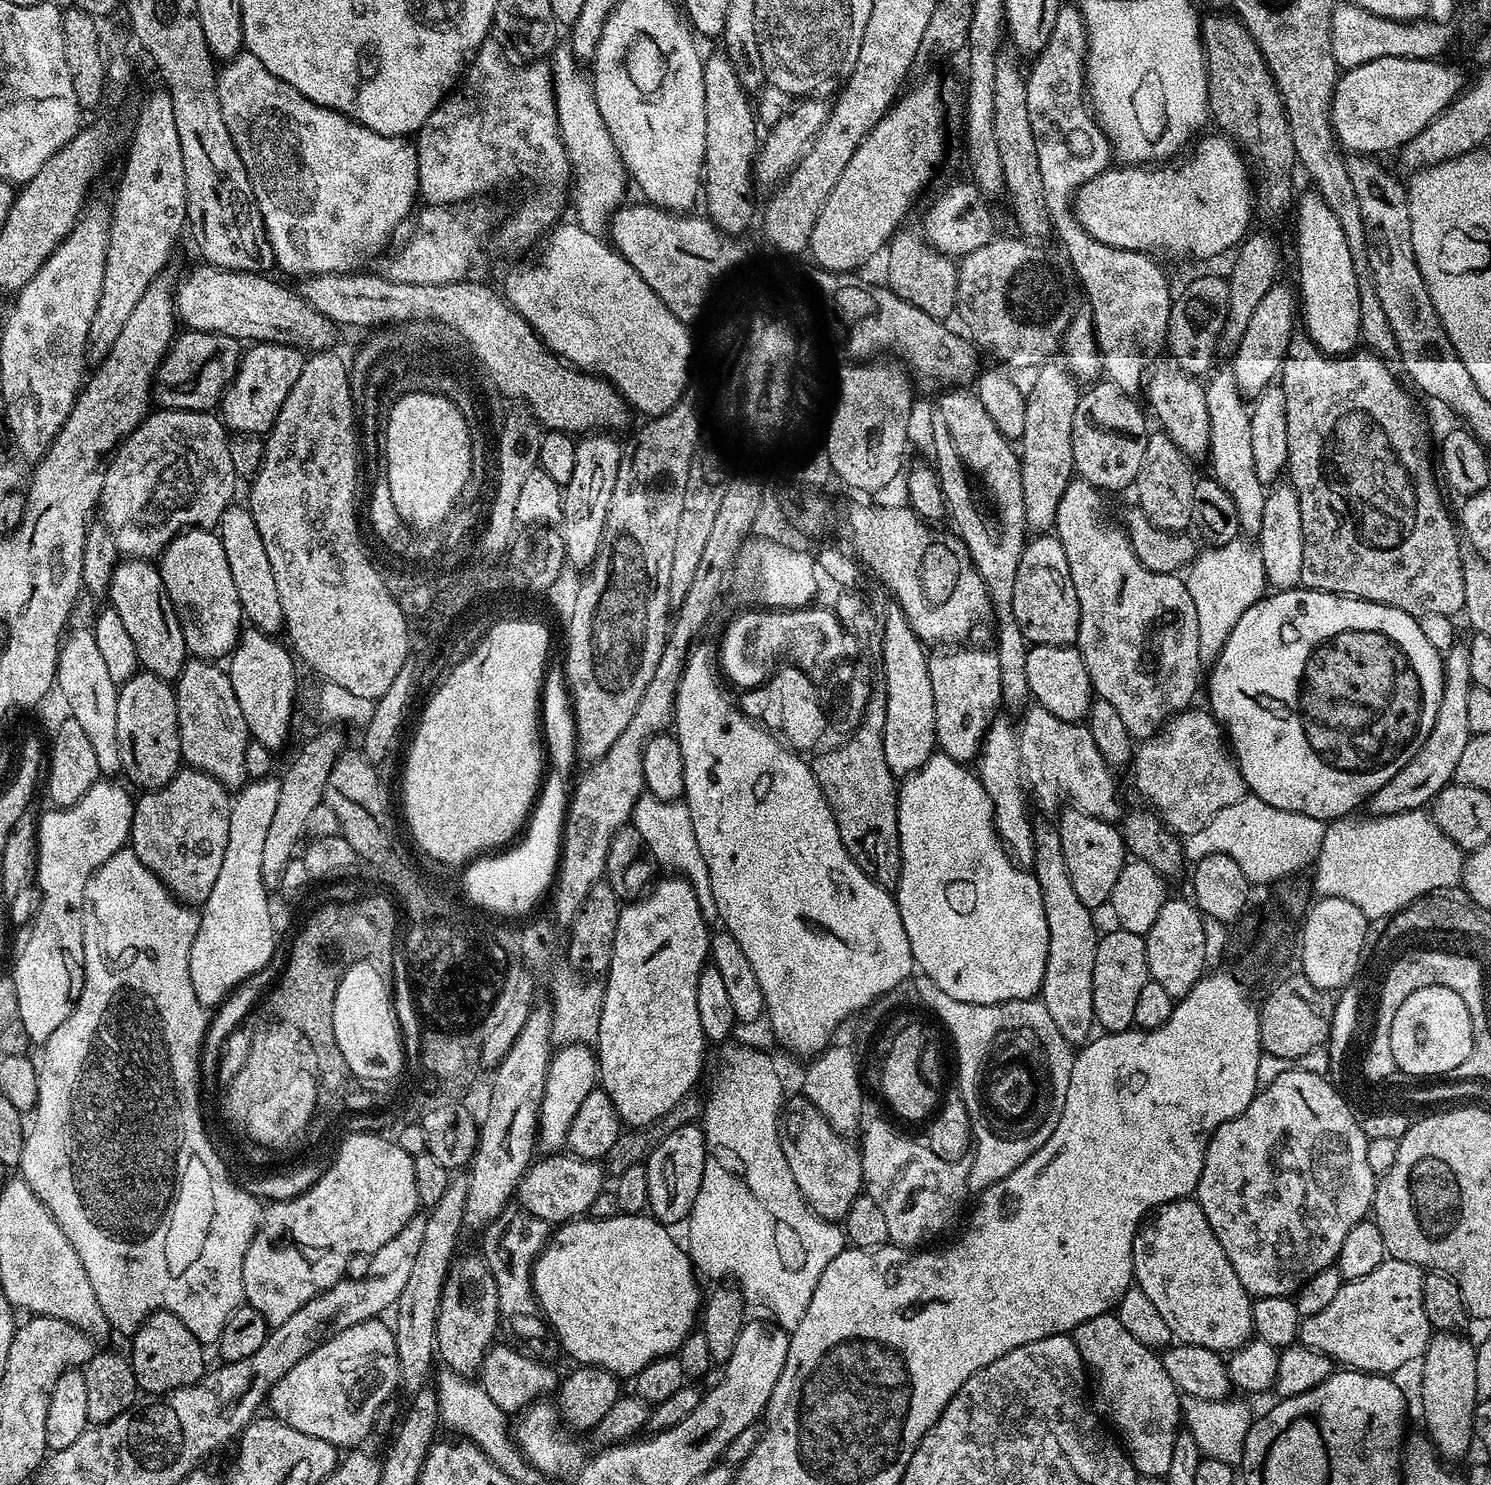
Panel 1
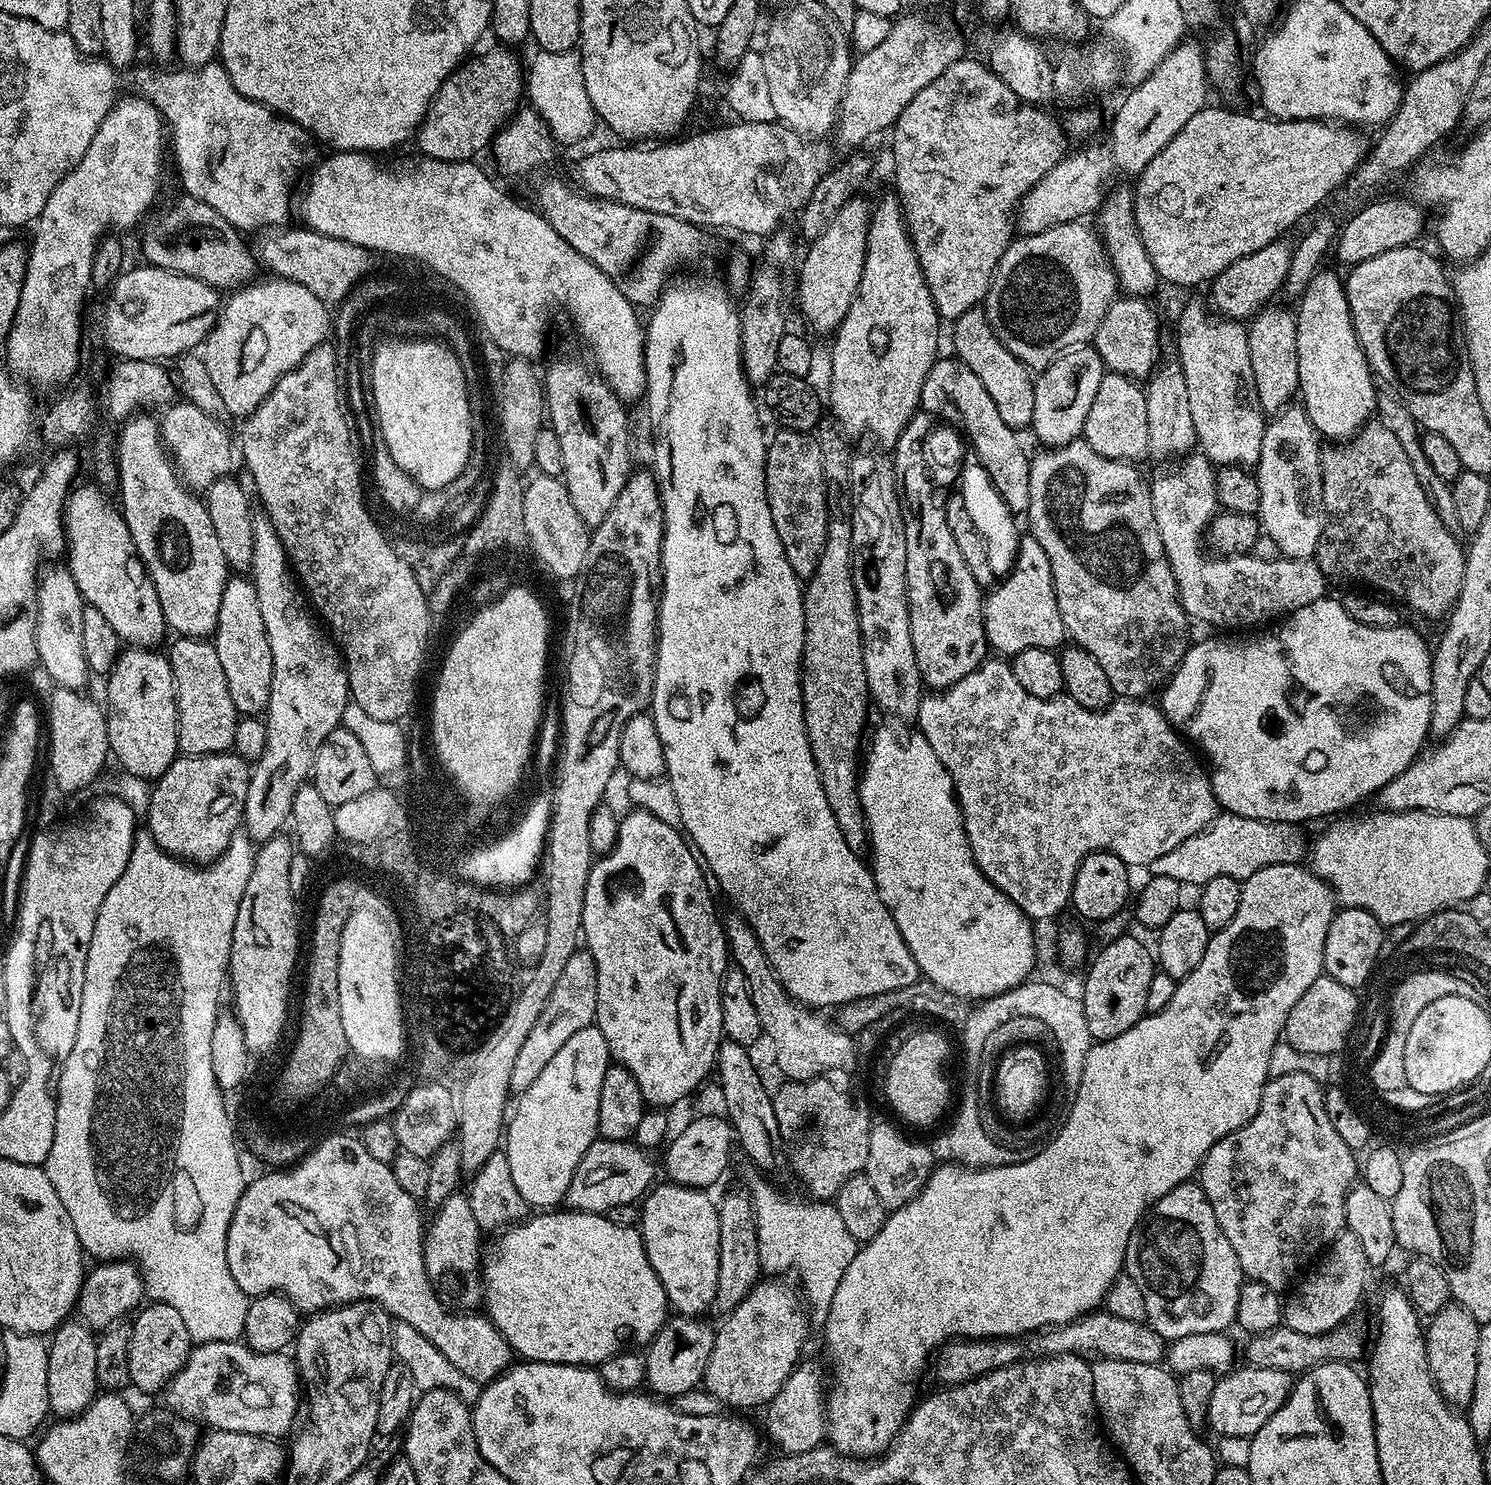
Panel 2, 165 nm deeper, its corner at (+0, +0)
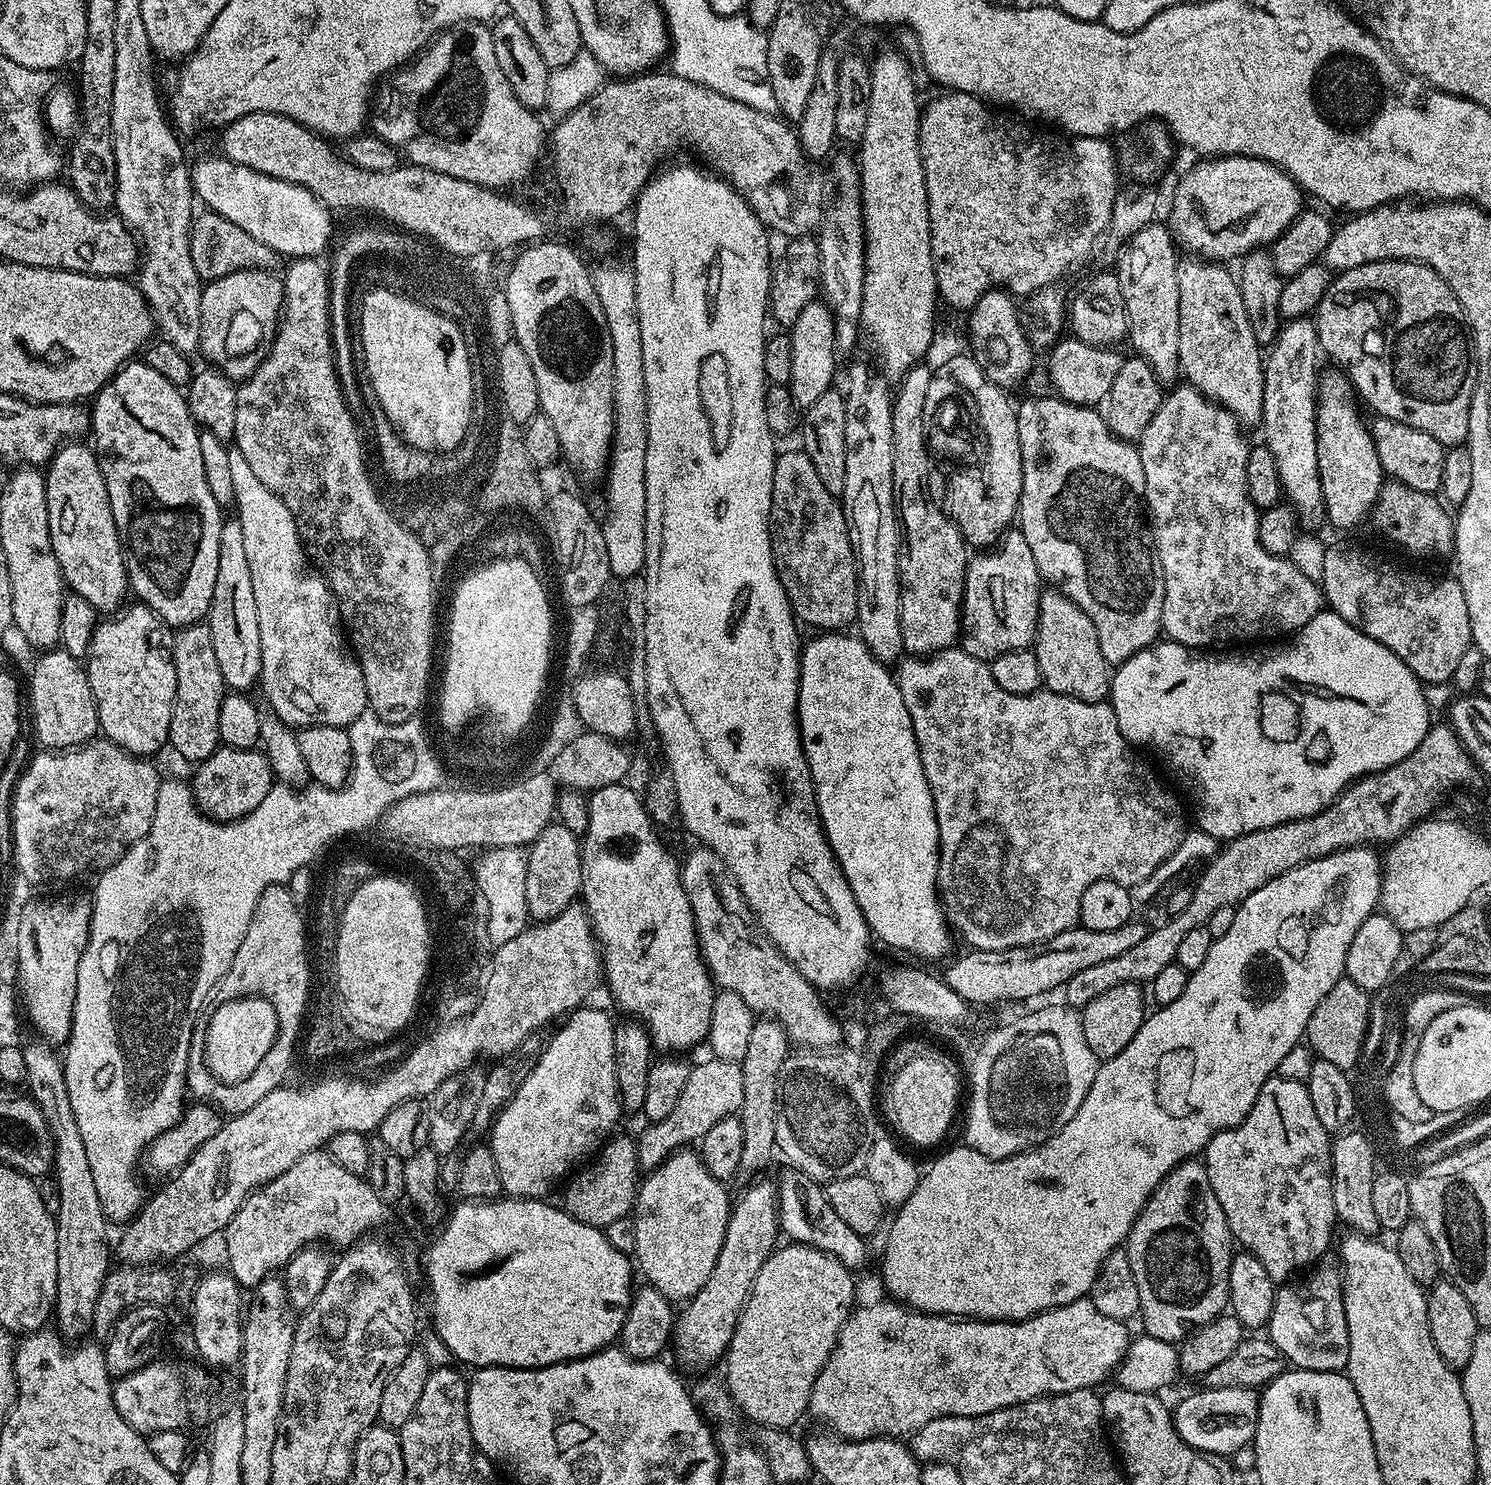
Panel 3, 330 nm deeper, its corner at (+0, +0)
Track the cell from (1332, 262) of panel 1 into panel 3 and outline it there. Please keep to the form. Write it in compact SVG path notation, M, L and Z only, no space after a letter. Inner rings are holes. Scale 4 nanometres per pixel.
M1332 370L1329 376L1327 373L1321 379L1316 393L1318 470L1326 520L1336 528L1352 528L1363 520L1365 523L1380 493L1380 485L1386 480L1369 425L1366 420L1364 424L1356 404L1358 405L1358 400L1352 382L1345 373Z

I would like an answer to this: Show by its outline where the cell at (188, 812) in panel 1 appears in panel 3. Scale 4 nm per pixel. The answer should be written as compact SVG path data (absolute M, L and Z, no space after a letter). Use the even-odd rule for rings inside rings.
M219 747L210 758L199 761L195 765L196 773L190 779L192 795L200 811L213 820L227 822L240 820L249 816L258 806L262 806L262 798L270 794L274 783L272 767L263 751L256 748Z

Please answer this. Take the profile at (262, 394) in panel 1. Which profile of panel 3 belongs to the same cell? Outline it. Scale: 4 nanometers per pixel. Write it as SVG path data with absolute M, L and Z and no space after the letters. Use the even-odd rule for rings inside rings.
M247 268L207 281L200 293L199 351L209 365L219 368L233 382L243 382L260 363L260 347L276 335L284 307L284 288L279 275L262 268Z

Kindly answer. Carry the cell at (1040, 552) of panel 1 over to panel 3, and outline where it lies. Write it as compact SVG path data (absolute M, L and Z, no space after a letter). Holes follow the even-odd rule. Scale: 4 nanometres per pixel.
M1018 530L1005 531L991 550L973 555L964 575L964 597L960 603L959 647L974 658L991 662L1003 652L1028 648L1036 638L1038 606L1042 591L1042 577L1030 551L1030 542Z

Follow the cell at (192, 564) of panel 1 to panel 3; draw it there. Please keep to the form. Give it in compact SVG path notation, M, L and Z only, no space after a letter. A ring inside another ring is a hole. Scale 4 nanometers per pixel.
M129 362L105 381L91 401L90 436L96 439L94 451L97 460L100 461L100 473L106 482L106 494L110 498L110 510L114 514L114 526L120 535L120 543L124 546L124 564L128 567L128 583L134 596L136 592L135 599L147 604L164 621L165 625L183 626L201 623L207 617L208 607L214 598L214 578L218 578L218 542L220 541L222 508L214 500L214 496L207 486L205 471L202 468L201 451L199 450L200 432L188 409L185 393L177 385L171 384L162 374L158 374L158 370L154 370L148 364Z

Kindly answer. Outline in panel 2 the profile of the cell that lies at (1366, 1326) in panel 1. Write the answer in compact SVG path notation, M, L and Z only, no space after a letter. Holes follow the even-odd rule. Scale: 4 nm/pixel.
M1356 1322L1339 1324L1334 1330L1326 1334L1298 1334L1298 1330L1278 1327L1264 1333L1263 1336L1252 1336L1249 1344L1242 1348L1249 1365L1254 1368L1269 1368L1270 1370L1286 1370L1293 1374L1303 1374L1309 1368L1316 1368L1319 1364L1333 1362L1356 1362L1360 1355L1366 1352L1364 1332Z

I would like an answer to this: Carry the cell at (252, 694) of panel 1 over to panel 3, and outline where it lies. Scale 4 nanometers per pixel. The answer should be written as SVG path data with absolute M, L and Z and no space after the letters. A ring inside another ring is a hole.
M239 518L225 519L220 526L218 542L218 578L214 578L214 598L208 607L206 623L210 639L214 641L214 655L218 657L218 670L222 670L225 685L232 692L247 693L256 688L262 670L262 638L258 635L258 609L254 603L254 586L250 579L250 565L246 563L246 546L242 539L242 522Z

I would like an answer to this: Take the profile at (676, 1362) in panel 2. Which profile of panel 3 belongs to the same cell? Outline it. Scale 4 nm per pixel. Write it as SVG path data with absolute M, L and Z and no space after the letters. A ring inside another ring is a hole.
M756 1178L740 1197L735 1197L728 1213L728 1225L722 1242L722 1250L718 1254L718 1262L714 1262L714 1270L710 1270L710 1278L706 1278L706 1286L698 1290L691 1300L679 1309L674 1320L674 1348L676 1344L676 1360L684 1368L704 1368L707 1364L719 1365L727 1352L734 1330L738 1326L740 1311L748 1301L750 1290L754 1286L754 1278L758 1278L758 1270L762 1270L762 1262L772 1255L777 1247L776 1236L780 1232L780 1209L776 1202L776 1185L770 1179Z

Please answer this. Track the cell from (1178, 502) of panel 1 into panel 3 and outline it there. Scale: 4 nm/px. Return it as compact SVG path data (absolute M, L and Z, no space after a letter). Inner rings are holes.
M1153 222L1138 229L1119 246L1114 271L1122 290L1124 309L1128 315L1127 339L1137 357L1143 358L1161 385L1172 386L1181 379L1178 358L1178 245L1163 223Z

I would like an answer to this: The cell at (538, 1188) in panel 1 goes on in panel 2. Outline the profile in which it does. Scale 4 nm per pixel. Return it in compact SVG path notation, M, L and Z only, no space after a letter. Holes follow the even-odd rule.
M598 1138L582 1154L582 1162L574 1170L574 1178L566 1190L563 1203L574 1212L606 1214L614 1206L636 1204L653 1187L656 1168L645 1149L627 1140Z

